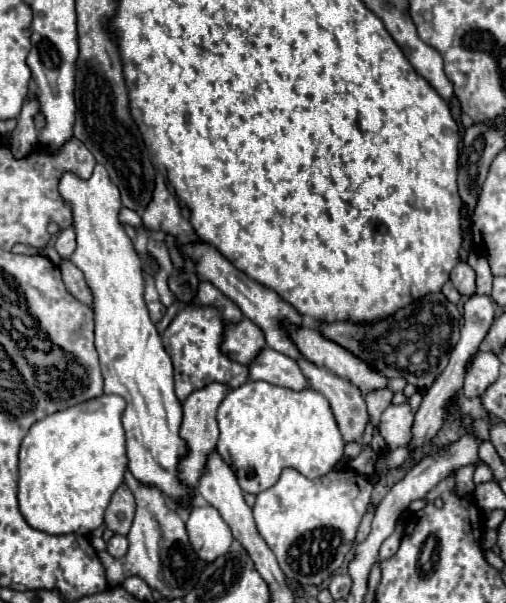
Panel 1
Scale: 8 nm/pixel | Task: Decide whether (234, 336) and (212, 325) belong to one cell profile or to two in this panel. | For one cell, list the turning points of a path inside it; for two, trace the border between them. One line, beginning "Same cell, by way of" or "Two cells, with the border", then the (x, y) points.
Two cells, with the border (244, 317), (240, 322), (225, 324), (220, 349), (227, 358), (247, 367)

